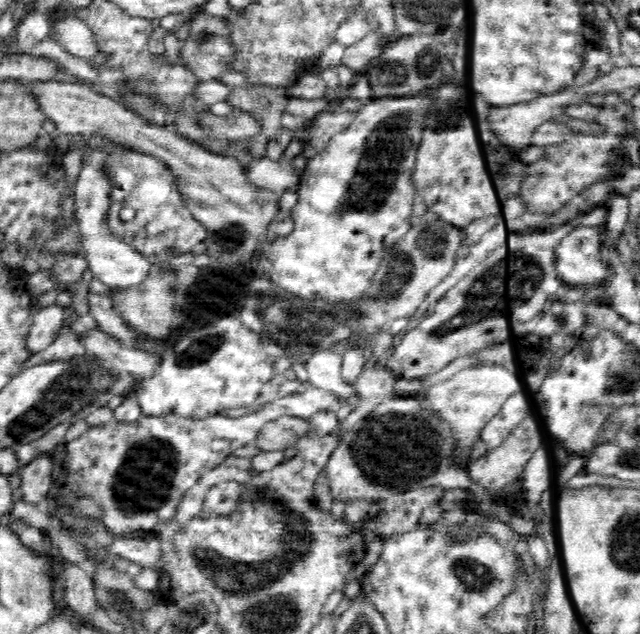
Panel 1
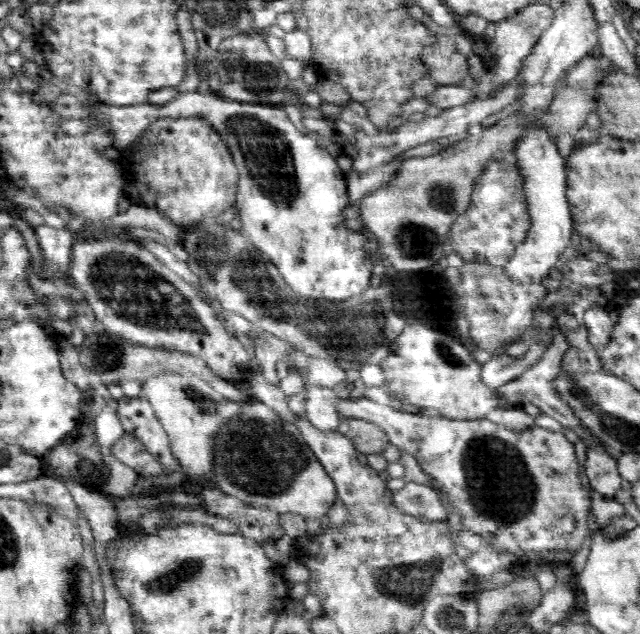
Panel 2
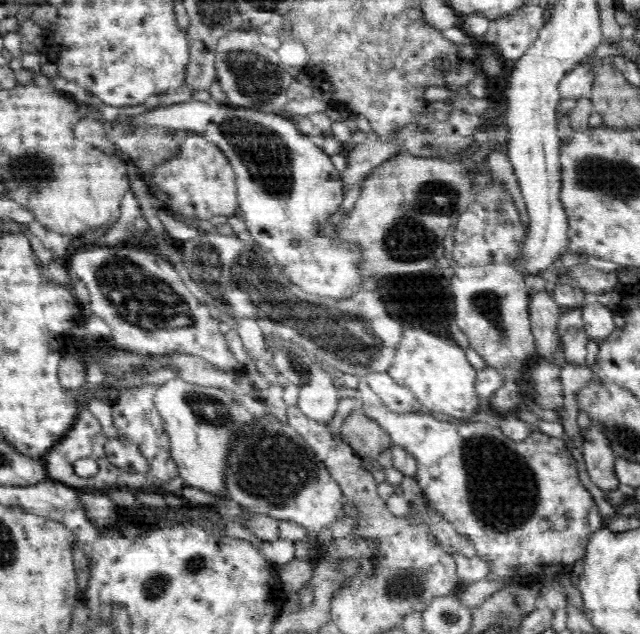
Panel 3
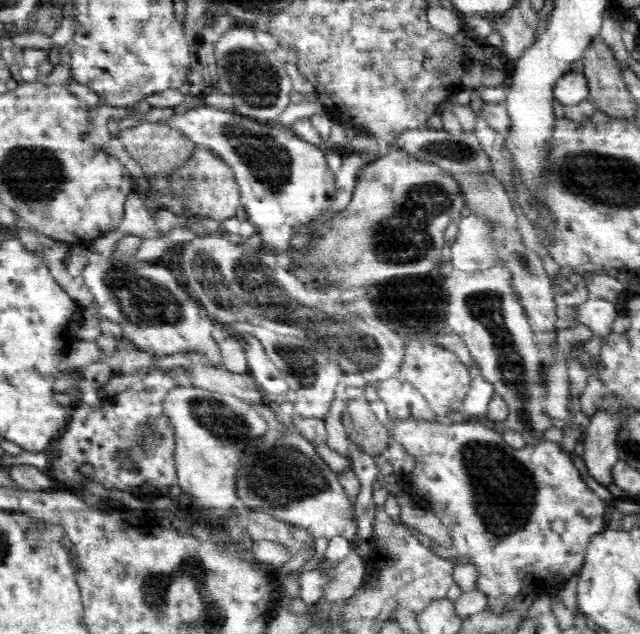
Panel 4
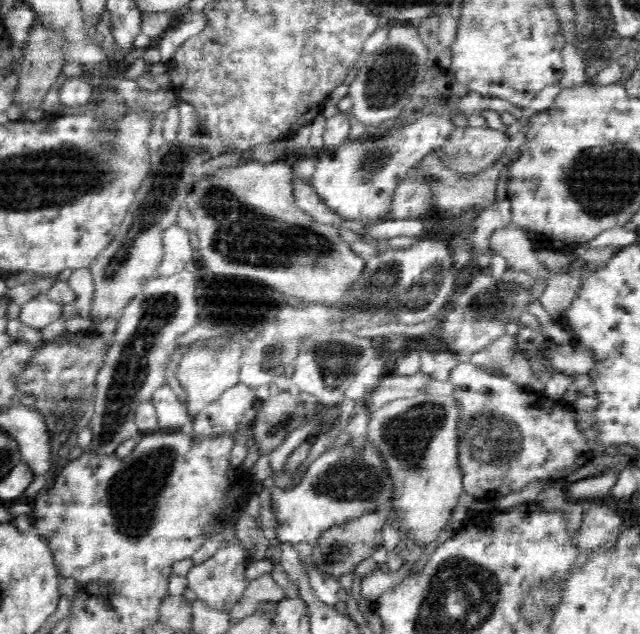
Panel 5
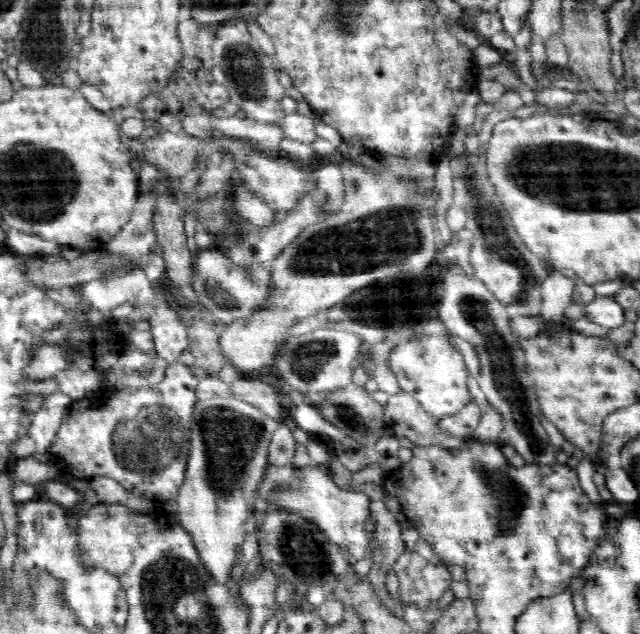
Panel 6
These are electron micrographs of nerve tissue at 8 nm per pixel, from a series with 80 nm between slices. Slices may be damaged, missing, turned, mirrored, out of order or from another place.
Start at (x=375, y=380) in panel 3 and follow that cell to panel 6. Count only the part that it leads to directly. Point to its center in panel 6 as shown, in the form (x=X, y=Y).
(x=405, y=418)

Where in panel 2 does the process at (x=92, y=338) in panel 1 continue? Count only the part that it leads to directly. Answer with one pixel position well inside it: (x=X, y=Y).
(x=498, y=371)

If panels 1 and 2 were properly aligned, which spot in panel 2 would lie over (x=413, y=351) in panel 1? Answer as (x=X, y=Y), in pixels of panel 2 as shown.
(x=233, y=352)

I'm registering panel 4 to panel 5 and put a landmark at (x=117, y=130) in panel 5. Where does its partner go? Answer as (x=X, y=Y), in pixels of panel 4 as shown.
(x=522, y=130)

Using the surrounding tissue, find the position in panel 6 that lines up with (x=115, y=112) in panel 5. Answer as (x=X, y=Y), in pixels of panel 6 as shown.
(x=524, y=112)

